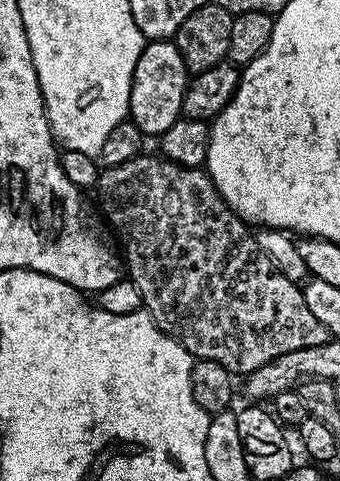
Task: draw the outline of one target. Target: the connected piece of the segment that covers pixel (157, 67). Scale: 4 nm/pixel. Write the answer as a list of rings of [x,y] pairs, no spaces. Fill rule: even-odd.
[[[172,39],[145,42],[142,57],[138,57],[138,65],[134,65],[128,102],[128,119],[134,125],[138,125],[145,137],[159,137],[166,133],[166,129],[170,129],[170,125],[174,125],[174,121],[182,118],[182,101],[189,78],[186,61],[182,61],[182,53],[178,53]]]

